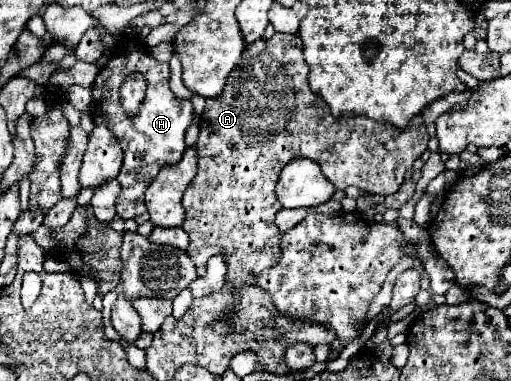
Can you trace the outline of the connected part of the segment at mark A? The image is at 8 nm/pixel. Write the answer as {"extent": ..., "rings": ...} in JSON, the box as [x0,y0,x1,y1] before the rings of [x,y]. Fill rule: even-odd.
{"extent":[181,33,429,285],"rings":[[[275,33],[269,41],[259,39],[247,45],[245,53],[241,55],[241,63],[233,69],[233,73],[229,73],[223,93],[207,99],[199,121],[201,133],[197,139],[197,175],[183,195],[185,221],[181,225],[189,233],[187,255],[195,263],[197,275],[205,275],[209,257],[223,255],[227,263],[227,283],[255,285],[259,273],[277,261],[281,233],[273,221],[281,209],[281,203],[275,197],[275,183],[281,169],[289,161],[297,157],[317,161],[335,189],[347,189],[349,185],[355,185],[361,191],[391,195],[401,187],[405,171],[427,149],[429,135],[419,115],[415,115],[403,131],[389,123],[383,125],[381,121],[373,121],[365,115],[345,117],[345,121],[341,121],[341,117],[333,117],[325,101],[321,101],[321,97],[309,89],[309,69],[301,57],[301,45],[303,43],[299,35],[283,33]]]}

